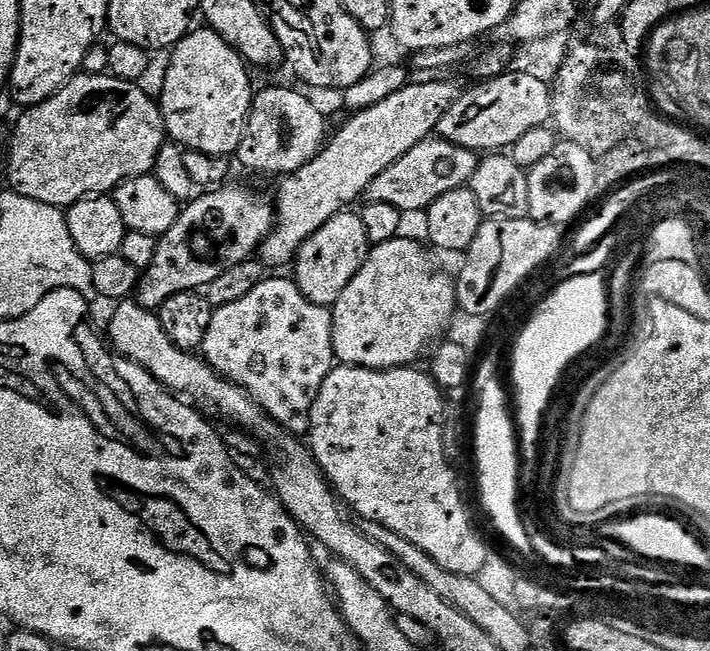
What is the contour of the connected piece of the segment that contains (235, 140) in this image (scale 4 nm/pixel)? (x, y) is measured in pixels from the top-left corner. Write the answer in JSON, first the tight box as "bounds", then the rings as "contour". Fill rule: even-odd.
{"bounds":[158,26,254,158],"contour":[[[201,26],[197,32],[189,31],[175,45],[172,54],[160,100],[158,96],[163,131],[167,135],[169,132],[181,144],[181,149],[225,158],[241,147],[254,103],[245,61],[207,26]]]}

